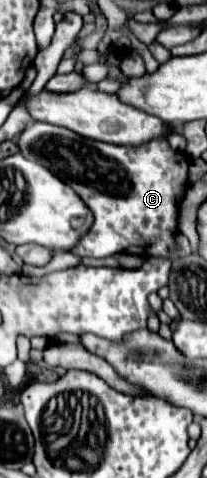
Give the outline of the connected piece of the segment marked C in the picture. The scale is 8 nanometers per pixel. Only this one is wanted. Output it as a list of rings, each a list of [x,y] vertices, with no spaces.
[[[34,123],[22,131],[18,145],[20,145],[20,153],[26,159],[48,167],[66,185],[70,185],[94,215],[92,227],[88,229],[88,233],[82,235],[80,243],[72,247],[70,253],[80,257],[110,257],[116,253],[130,253],[138,257],[162,257],[168,261],[180,257],[178,239],[176,239],[176,235],[180,233],[178,213],[186,189],[190,185],[190,175],[188,175],[190,161],[186,159],[186,153],[172,151],[166,139],[152,139],[138,147],[110,145],[80,137],[66,127],[58,127],[50,123]]]

